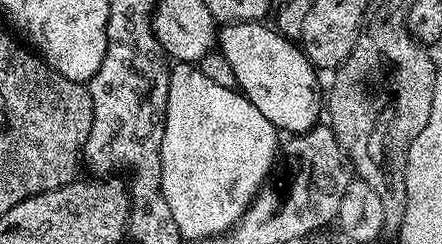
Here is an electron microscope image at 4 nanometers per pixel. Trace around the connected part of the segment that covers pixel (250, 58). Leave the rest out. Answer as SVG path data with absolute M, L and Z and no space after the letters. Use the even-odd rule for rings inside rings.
M254 20L240 24L224 23L218 29L218 51L229 61L229 66L233 66L238 89L249 102L253 102L253 106L257 106L257 110L261 110L261 114L265 114L265 118L269 118L274 128L282 131L284 128L287 134L307 132L321 120L321 92L319 96L319 80L315 77L317 69L307 60L307 55L294 39L282 36L274 27L267 26L266 23Z

